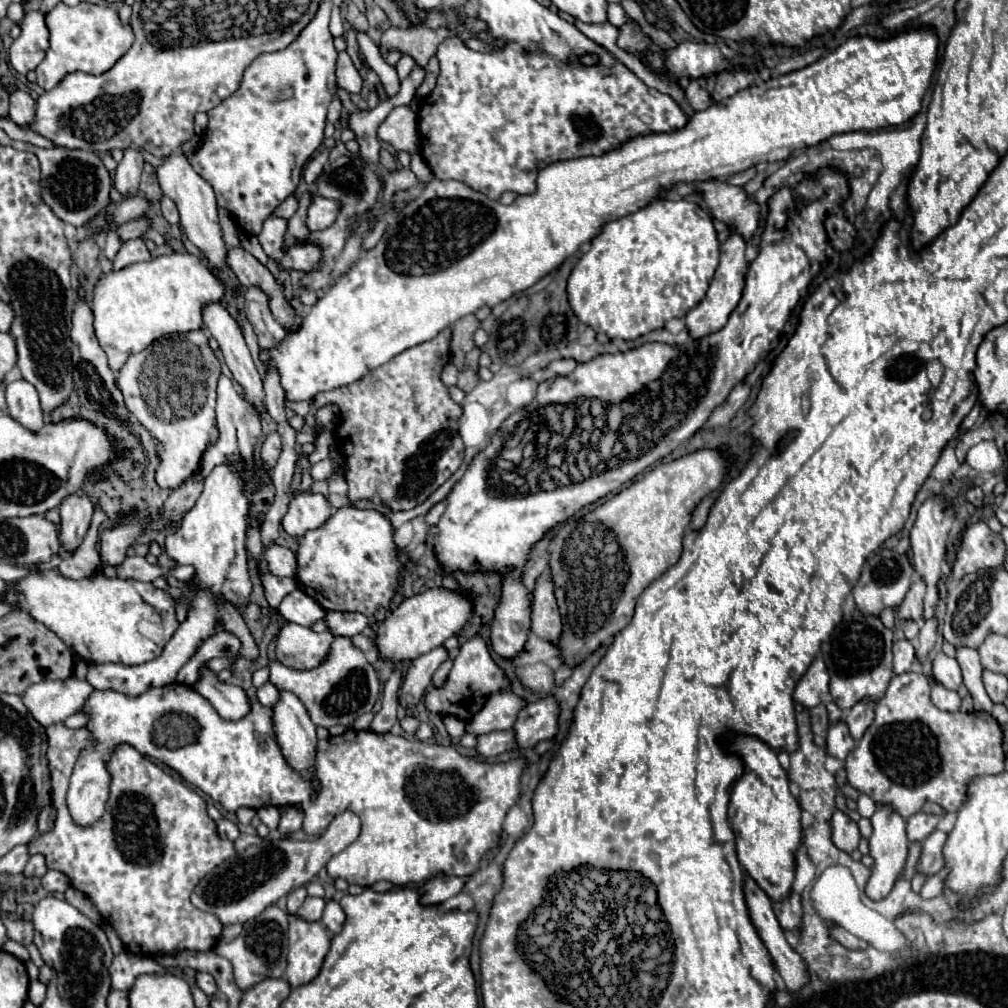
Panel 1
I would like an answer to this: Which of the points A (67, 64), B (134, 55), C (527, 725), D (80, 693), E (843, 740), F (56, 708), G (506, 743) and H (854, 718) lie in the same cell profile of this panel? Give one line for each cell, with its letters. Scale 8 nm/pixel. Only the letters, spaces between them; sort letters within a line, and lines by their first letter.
A
B
C
D F
E
G
H

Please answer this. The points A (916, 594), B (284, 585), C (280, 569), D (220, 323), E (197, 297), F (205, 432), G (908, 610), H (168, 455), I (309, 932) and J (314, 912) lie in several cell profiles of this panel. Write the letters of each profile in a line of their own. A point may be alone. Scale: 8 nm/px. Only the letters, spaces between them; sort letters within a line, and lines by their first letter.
A G
B
C
D
E
F H
I
J

